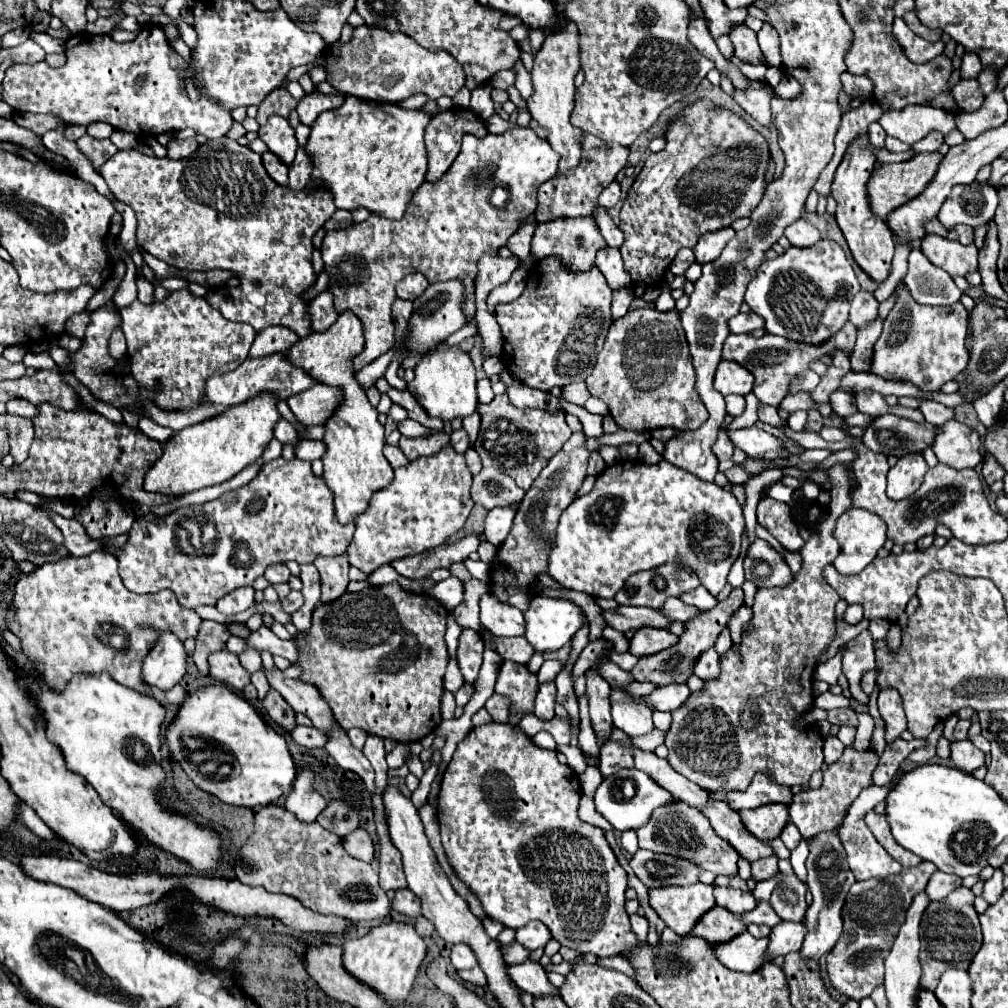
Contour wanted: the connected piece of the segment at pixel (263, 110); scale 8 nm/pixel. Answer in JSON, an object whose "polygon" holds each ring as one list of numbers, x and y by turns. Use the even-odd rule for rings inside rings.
{"polygon":[[280,87,280,89,272,91,272,95,266,95,264,103,260,103,260,107,258,107,258,123,264,125,270,115,288,117,294,107,296,107,296,101,292,99,292,95,284,87]]}

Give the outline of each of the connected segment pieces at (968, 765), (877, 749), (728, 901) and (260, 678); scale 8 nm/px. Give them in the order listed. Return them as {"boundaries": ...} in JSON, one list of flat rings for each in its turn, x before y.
{"boundaries":[[[968,739,952,743,952,757,950,759,960,771,966,771,966,773,972,773,974,769,984,765,984,753,976,745,972,745]],[[877,726,874,730,874,735,871,741,872,750,874,749,874,752,881,757,886,745,887,742,884,737,884,727]],[[714,887,714,897,716,905,732,911,734,915,742,915,744,911,752,911,756,907,752,893,734,887]],[[262,671,252,673,252,685,258,689,258,697,264,699,264,695,266,695,268,689,270,689,270,685,268,685,268,679,264,679,264,673,262,673]]]}

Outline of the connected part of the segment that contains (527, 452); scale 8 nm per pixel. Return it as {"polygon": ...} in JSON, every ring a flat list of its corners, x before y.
{"polygon":[[508,395,494,397,486,405,478,405,478,413,482,419,478,439,474,443,476,453,482,459,484,467,496,467,504,471,506,475,514,477,516,483,520,483,522,489,528,491,540,469,548,463,556,451,568,441,572,435,564,411,544,411,544,409,516,409,510,401]]}

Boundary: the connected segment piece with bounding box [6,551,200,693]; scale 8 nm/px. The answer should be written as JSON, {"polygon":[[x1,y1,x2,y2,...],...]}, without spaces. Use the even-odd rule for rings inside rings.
{"polygon":[[94,551,86,557,64,557,56,563,34,567,32,573,20,573,12,611,6,616,8,629,22,639,24,653,54,691,64,691,78,673,108,673,120,685,146,693,152,687,140,685,140,669,158,637,158,627,168,627,180,633,180,639,188,639,198,633,200,625,196,611,182,607,168,589,148,595,128,591,118,575,116,557,106,551],[104,623,120,629,120,649,104,641]]}

